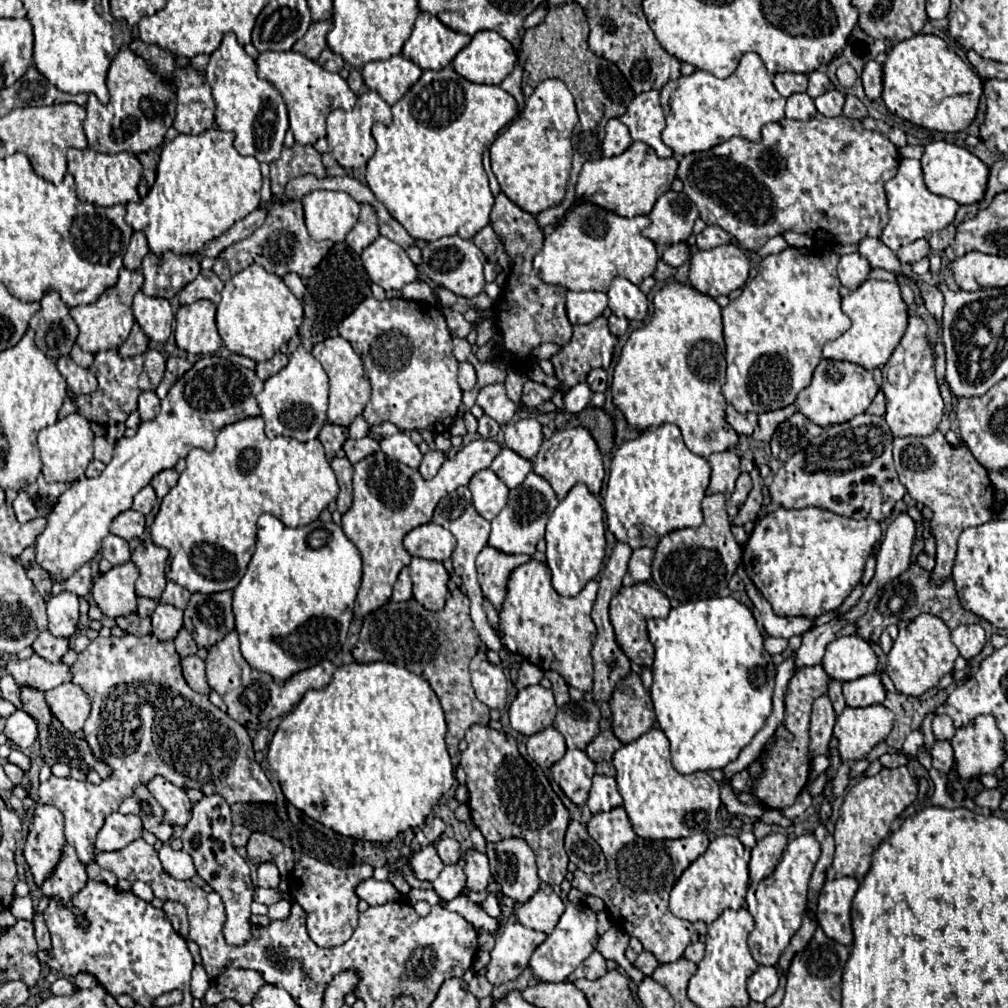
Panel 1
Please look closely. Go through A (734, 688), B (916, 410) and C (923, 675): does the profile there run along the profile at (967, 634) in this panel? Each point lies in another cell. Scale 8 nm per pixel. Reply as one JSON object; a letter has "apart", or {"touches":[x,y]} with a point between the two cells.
{"A":"apart","B":"apart","C":{"touches":[953,643]}}

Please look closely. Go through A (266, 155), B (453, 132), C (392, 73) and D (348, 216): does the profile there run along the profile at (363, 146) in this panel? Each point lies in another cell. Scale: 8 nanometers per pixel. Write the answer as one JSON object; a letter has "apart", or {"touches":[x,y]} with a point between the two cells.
{"A":"apart","B":{"touches":[373,135]},"C":{"touches":[379,95]},"D":"apart"}

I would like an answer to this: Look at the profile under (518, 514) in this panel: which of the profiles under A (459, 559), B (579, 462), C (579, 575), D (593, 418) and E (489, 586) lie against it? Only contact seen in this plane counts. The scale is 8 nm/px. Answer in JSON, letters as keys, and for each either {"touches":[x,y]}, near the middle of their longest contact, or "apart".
{"A":{"touches":[489,533]},"B":{"touches":[547,482]},"C":{"touches":[549,518]},"D":"apart","E":{"touches":[508,552]}}

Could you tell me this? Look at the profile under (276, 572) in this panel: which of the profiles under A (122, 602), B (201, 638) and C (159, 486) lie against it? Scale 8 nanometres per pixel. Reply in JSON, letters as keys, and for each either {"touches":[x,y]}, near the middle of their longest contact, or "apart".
{"A":"apart","B":{"touches":[232,609]},"C":"apart"}

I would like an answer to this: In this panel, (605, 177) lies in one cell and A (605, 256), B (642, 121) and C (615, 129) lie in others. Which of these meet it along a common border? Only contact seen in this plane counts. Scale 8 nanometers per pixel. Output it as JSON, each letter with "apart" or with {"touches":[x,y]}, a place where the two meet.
{"A":{"touches":[610,210]},"B":{"touches":[653,149]},"C":{"touches":[619,154]}}

